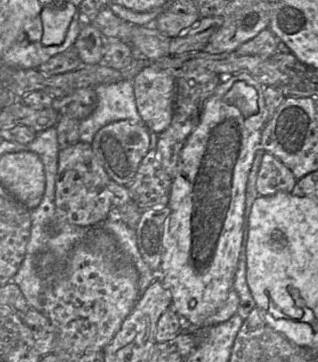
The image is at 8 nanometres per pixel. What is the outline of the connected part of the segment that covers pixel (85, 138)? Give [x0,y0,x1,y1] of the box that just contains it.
[79,81,158,148]

